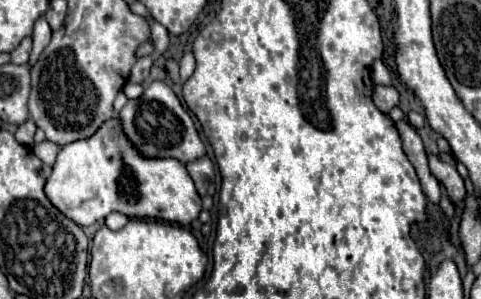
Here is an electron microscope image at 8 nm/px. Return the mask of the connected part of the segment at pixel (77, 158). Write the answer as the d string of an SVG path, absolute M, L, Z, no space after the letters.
M118 118L106 120L92 138L60 148L44 192L48 200L78 226L90 226L104 220L110 212L186 226L196 220L202 210L200 196L186 166L174 158L142 158L124 136Z

